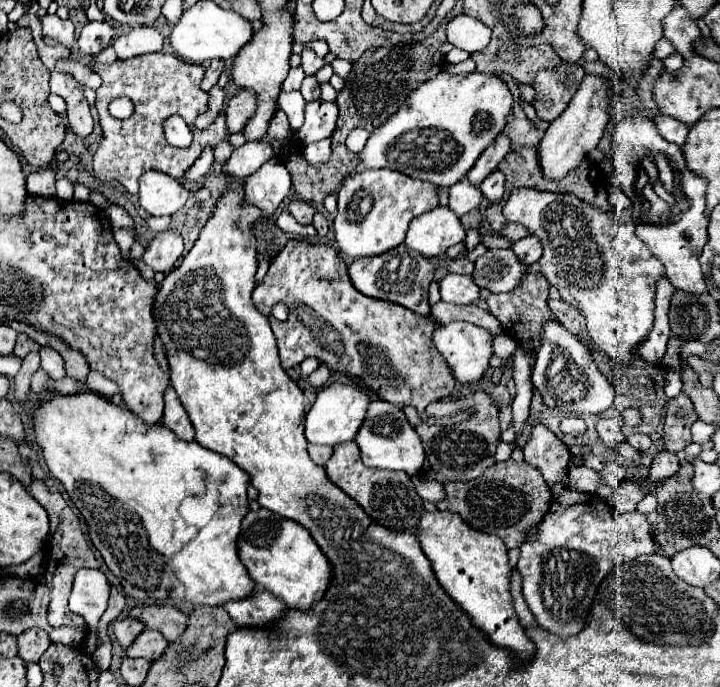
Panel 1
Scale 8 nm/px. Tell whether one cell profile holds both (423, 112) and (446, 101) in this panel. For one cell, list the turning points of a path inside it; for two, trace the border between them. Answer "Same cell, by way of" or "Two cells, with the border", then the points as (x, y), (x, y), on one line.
Same cell, by way of (427, 113)

